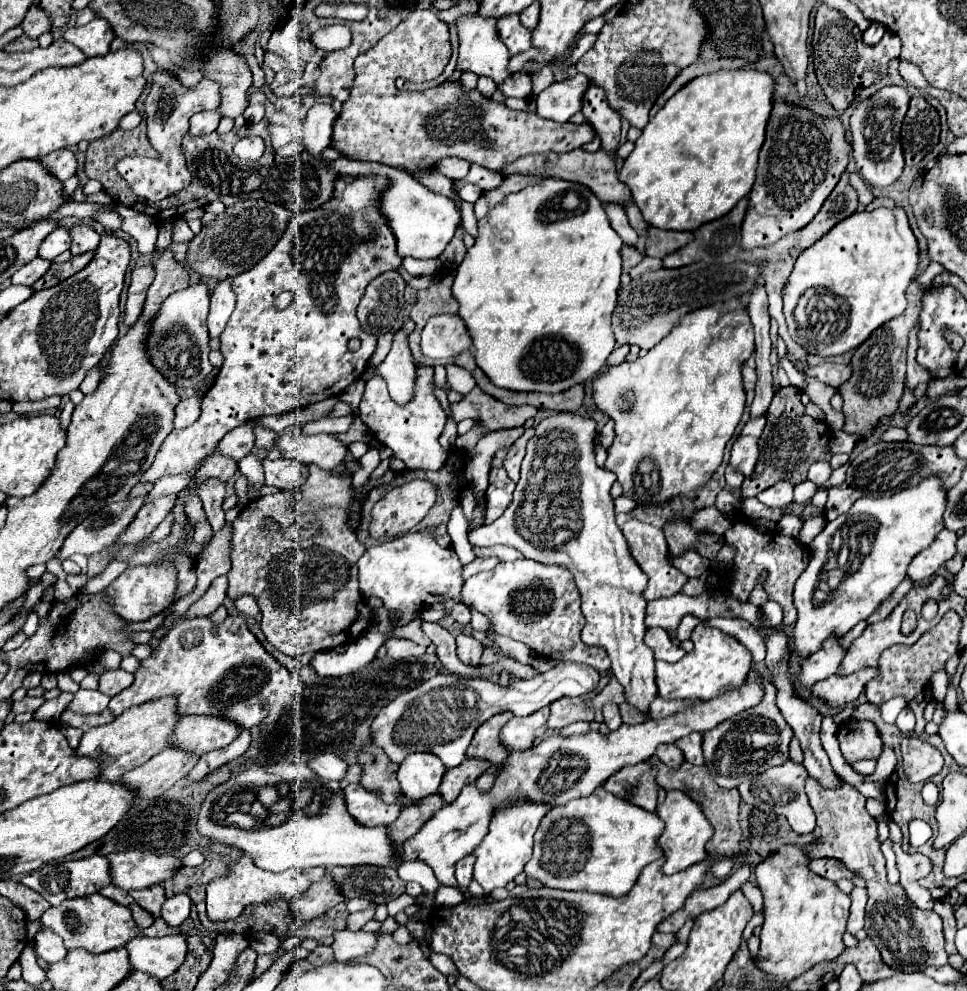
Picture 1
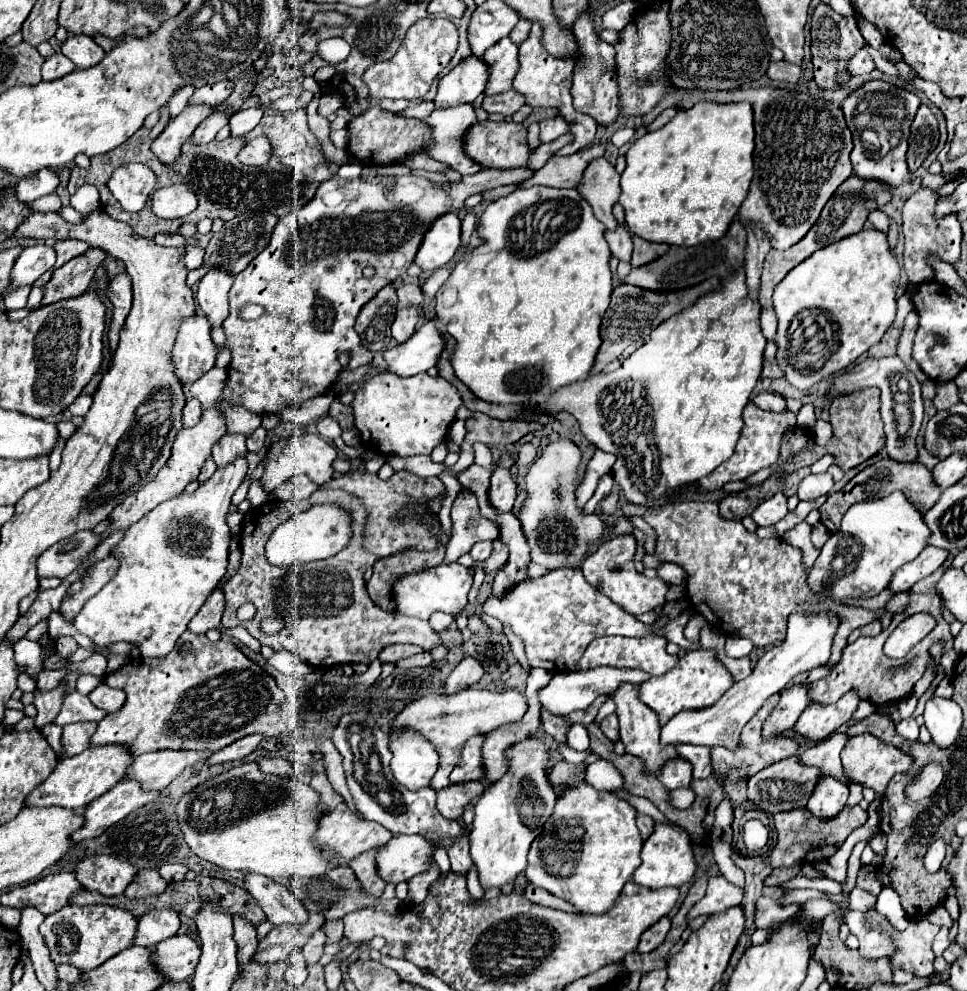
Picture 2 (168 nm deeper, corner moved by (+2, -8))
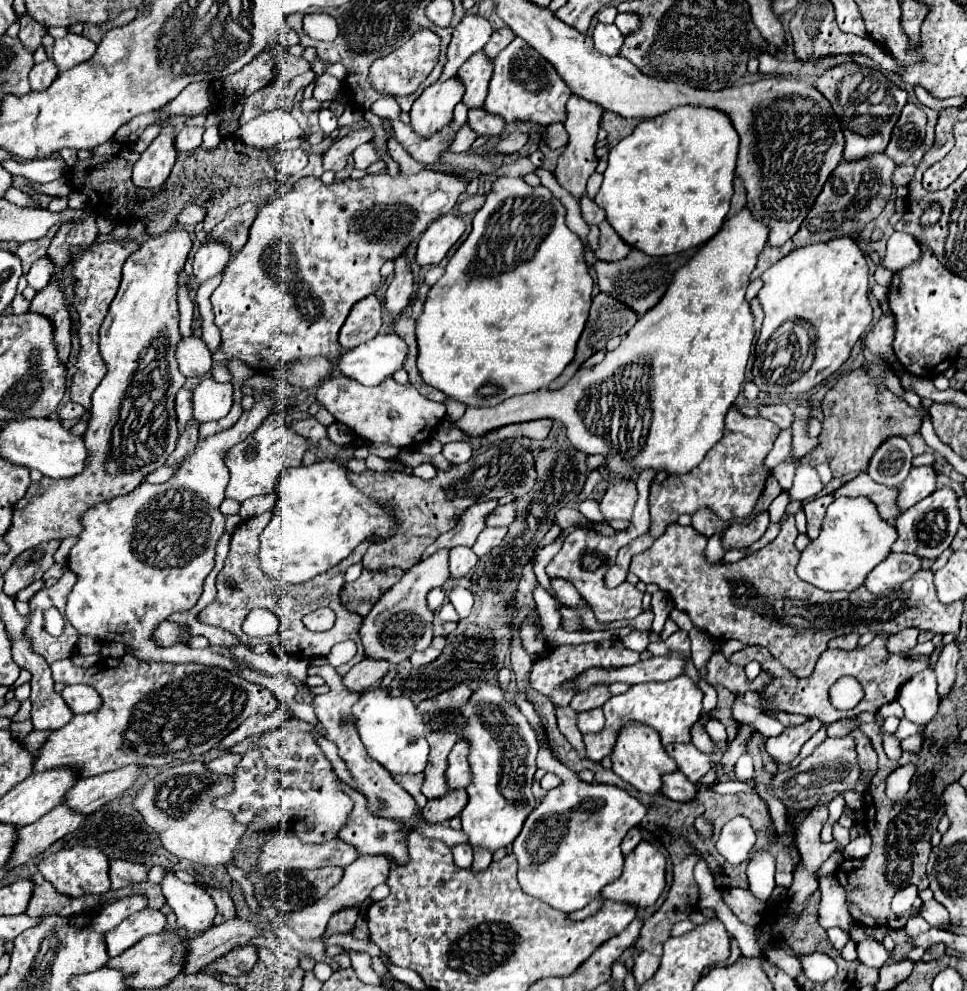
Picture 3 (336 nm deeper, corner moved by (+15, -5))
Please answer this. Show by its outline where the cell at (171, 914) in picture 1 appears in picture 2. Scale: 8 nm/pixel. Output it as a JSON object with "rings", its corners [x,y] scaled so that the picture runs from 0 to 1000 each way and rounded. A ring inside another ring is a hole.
{"rings":[[[156,918],[144,928],[140,953],[160,955],[162,951],[181,945],[185,938],[185,922],[179,918]]]}

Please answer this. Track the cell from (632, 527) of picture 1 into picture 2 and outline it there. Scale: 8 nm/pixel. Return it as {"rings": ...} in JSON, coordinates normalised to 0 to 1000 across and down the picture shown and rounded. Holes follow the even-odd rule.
{"rings":[[[638,541],[634,545],[624,545],[605,563],[605,567],[601,569],[601,575],[609,589],[613,589],[617,595],[630,601],[646,618],[661,622],[688,609],[688,599],[692,595],[692,589],[686,587],[684,583],[669,583],[667,579],[659,577],[657,567],[655,567],[657,557],[659,557],[659,547],[653,541]]]}

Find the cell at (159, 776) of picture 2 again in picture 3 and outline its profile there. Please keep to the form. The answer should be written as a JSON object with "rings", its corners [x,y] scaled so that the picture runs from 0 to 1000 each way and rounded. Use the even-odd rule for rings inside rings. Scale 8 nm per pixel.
{"rings":[[[132,772],[120,778],[112,778],[108,782],[81,786],[79,792],[74,792],[74,796],[68,800],[68,806],[64,810],[72,816],[79,816],[79,820],[95,820],[114,806],[134,796],[145,776],[145,772]]]}

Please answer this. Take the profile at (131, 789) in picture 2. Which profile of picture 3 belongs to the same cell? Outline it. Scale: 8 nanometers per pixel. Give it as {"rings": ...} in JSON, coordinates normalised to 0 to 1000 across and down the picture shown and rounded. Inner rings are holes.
{"rings":[[[60,812],[52,820],[48,820],[41,828],[21,835],[17,843],[17,853],[12,857],[10,871],[6,877],[14,877],[23,871],[29,871],[31,867],[46,861],[56,849],[64,847],[66,843],[83,837],[87,832],[87,822],[77,820],[68,812]]]}

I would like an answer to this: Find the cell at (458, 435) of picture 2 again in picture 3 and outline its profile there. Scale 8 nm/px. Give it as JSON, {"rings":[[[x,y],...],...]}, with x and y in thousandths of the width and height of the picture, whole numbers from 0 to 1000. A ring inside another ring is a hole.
{"rings":[[[484,445],[463,447],[463,449],[459,449],[457,457],[459,457],[459,461],[461,461],[467,469],[472,469],[472,467],[480,467],[480,465],[484,465],[484,463],[488,461],[488,451],[486,451]]]}

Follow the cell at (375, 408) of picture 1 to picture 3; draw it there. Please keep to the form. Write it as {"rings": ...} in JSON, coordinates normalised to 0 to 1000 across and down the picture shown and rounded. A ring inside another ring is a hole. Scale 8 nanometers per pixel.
{"rings":[[[345,378],[329,388],[327,405],[335,409],[350,427],[356,427],[360,433],[364,433],[372,443],[381,447],[405,447],[410,451],[428,451],[441,445],[461,417],[459,407],[443,405],[430,395],[430,391],[424,386],[412,388],[405,380],[389,391],[376,391],[366,382]]]}

